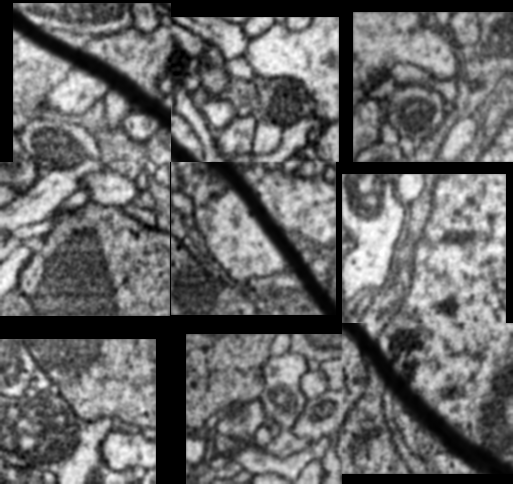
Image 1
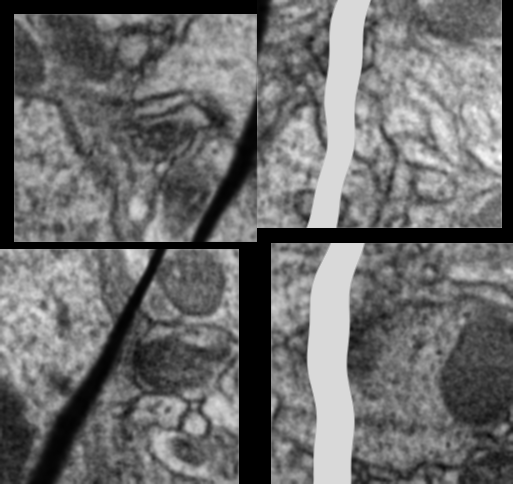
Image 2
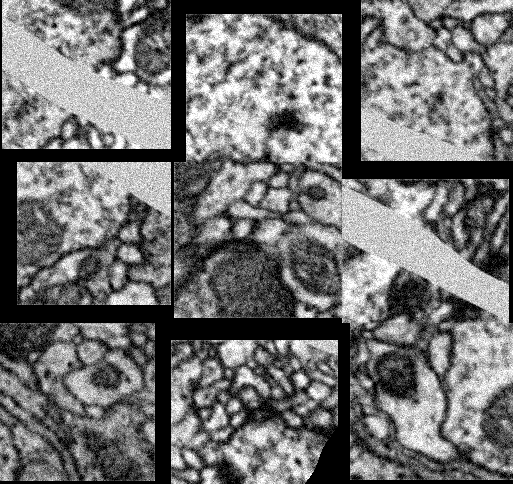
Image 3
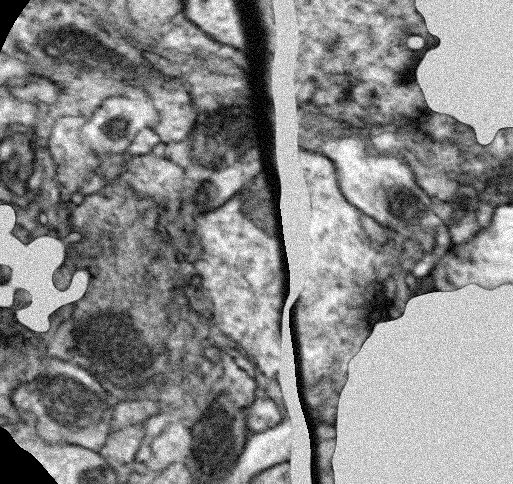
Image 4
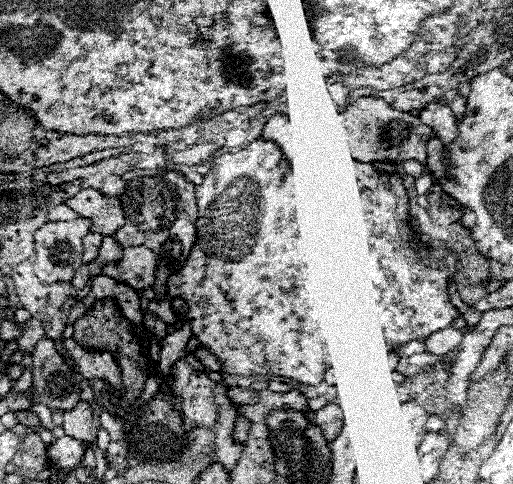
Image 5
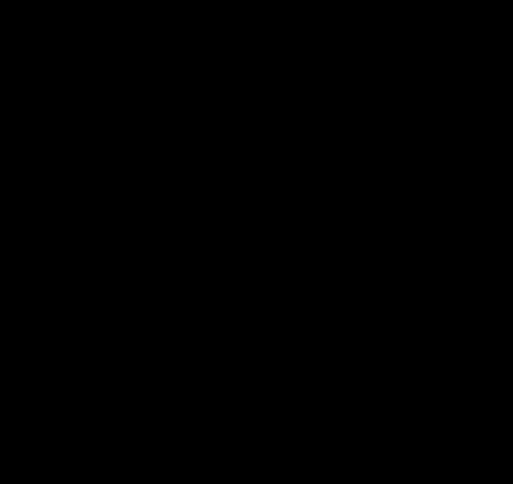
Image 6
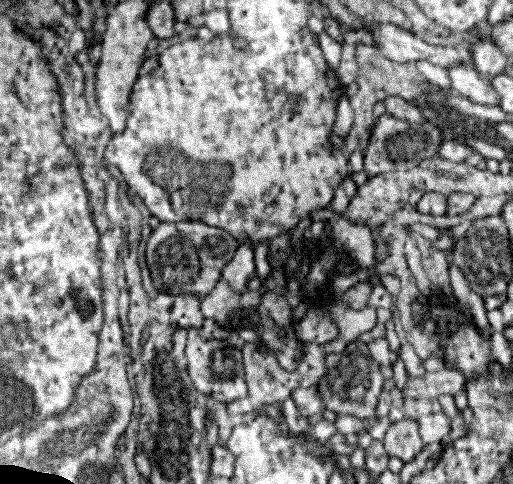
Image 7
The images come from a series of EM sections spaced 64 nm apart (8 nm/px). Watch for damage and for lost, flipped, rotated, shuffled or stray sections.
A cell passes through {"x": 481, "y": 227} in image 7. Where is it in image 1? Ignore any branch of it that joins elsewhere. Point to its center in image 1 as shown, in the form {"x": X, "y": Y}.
{"x": 0, "y": 365}

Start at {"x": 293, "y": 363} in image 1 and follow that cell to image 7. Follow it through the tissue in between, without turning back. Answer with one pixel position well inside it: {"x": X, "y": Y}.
{"x": 238, "y": 272}

